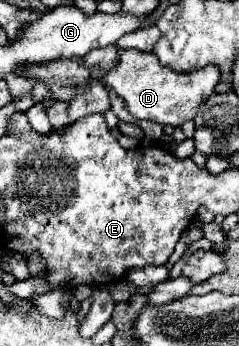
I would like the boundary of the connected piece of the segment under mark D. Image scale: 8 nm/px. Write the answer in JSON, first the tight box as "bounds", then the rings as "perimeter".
{"bounds":[97,49,219,127],"perimeter":[[[119,49],[117,63],[107,75],[97,77],[101,85],[113,89],[123,101],[127,111],[135,119],[151,119],[161,125],[179,127],[183,121],[195,117],[197,107],[213,93],[219,81],[219,69],[209,65],[193,73],[177,73],[159,63],[155,53],[141,53],[137,49]]]}

